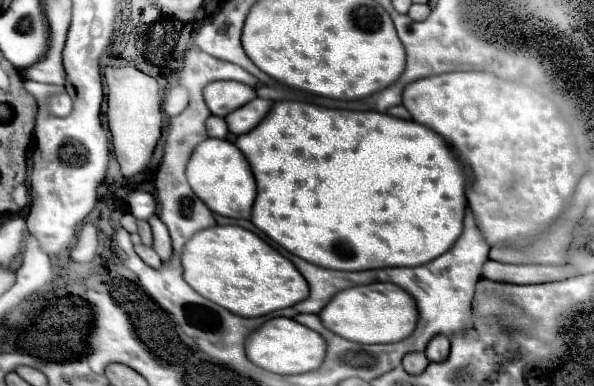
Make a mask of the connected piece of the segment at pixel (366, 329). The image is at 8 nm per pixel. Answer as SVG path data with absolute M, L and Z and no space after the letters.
M373 282L351 286L349 290L341 290L333 300L319 312L321 322L329 326L337 336L359 342L359 344L389 344L407 338L417 322L417 308L413 298L395 284L389 282Z

